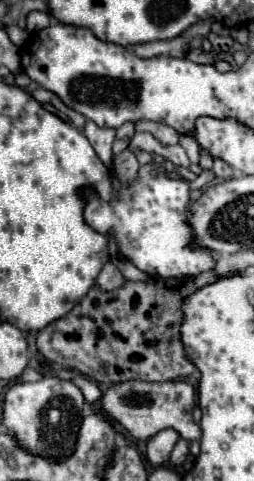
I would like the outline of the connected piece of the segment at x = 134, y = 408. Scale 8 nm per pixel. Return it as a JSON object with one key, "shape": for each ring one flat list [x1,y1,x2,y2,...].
{"shape":[[126,381,112,385,102,397,102,407,110,419,122,423,132,437,150,439,158,431,172,427,186,441,198,441,202,437,200,427,192,419,194,409,194,387,186,381,164,381,164,383,148,383,148,381]]}

